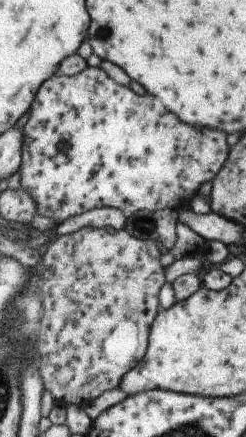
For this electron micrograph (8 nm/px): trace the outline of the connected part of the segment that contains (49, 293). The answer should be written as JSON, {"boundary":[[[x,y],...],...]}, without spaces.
{"boundary":[[[84,227],[76,233],[62,234],[55,237],[43,251],[40,267],[43,273],[42,293],[45,305],[42,329],[40,329],[39,354],[40,371],[44,383],[57,403],[63,405],[82,405],[86,407],[92,400],[99,399],[104,393],[118,390],[124,384],[124,379],[131,373],[148,354],[149,332],[158,313],[158,291],[164,285],[164,267],[160,265],[160,249],[158,245],[147,238],[136,238],[130,230],[113,231],[107,228]]]}

